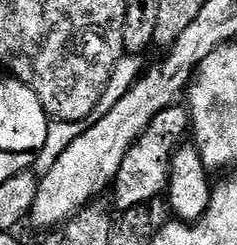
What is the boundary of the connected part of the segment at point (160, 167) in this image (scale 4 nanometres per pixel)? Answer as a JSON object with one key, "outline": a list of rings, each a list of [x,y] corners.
{"outline":[[[176,104],[166,108],[149,124],[149,128],[125,152],[121,168],[113,183],[115,190],[116,211],[138,210],[146,207],[155,197],[166,195],[169,176],[171,175],[171,158],[192,129],[191,112],[186,105]]]}

